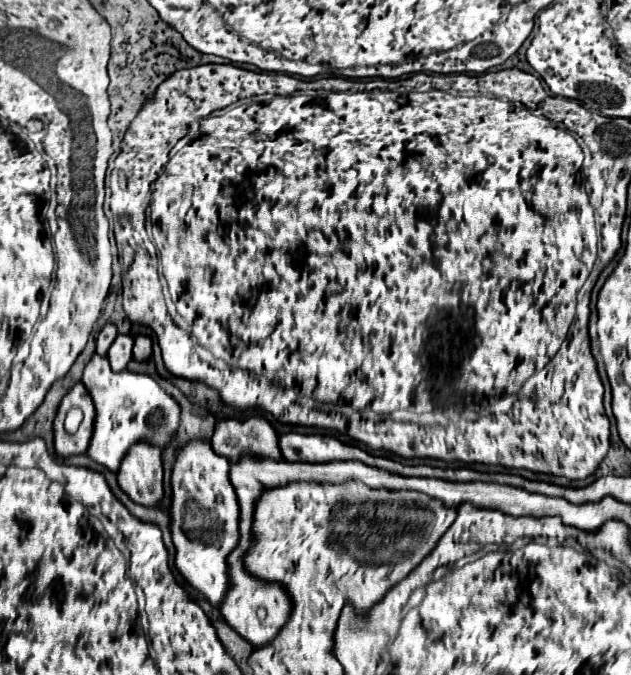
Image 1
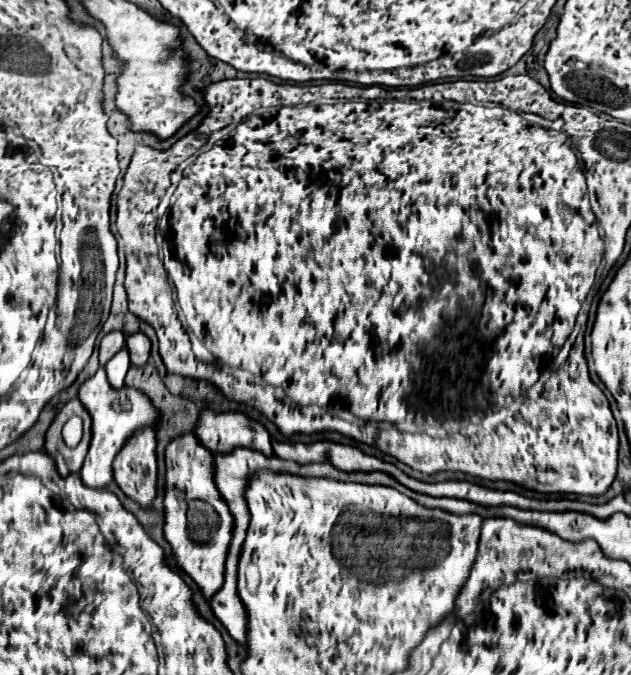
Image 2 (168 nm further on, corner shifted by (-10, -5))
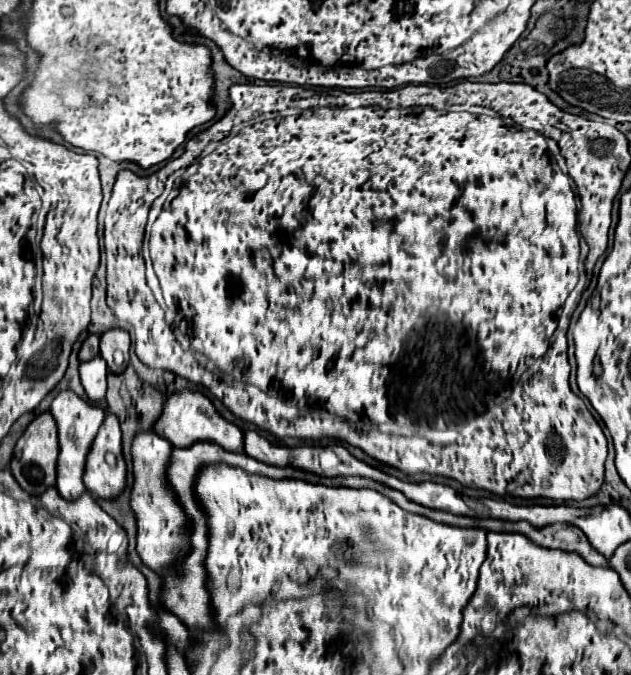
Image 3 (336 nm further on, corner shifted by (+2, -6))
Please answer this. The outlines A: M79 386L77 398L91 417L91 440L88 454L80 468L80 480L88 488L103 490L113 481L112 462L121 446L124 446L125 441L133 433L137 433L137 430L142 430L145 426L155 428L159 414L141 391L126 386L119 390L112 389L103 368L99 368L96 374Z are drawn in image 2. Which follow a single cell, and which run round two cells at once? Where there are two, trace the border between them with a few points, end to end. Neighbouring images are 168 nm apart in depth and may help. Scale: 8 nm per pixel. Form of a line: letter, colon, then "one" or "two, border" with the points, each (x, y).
A: one

